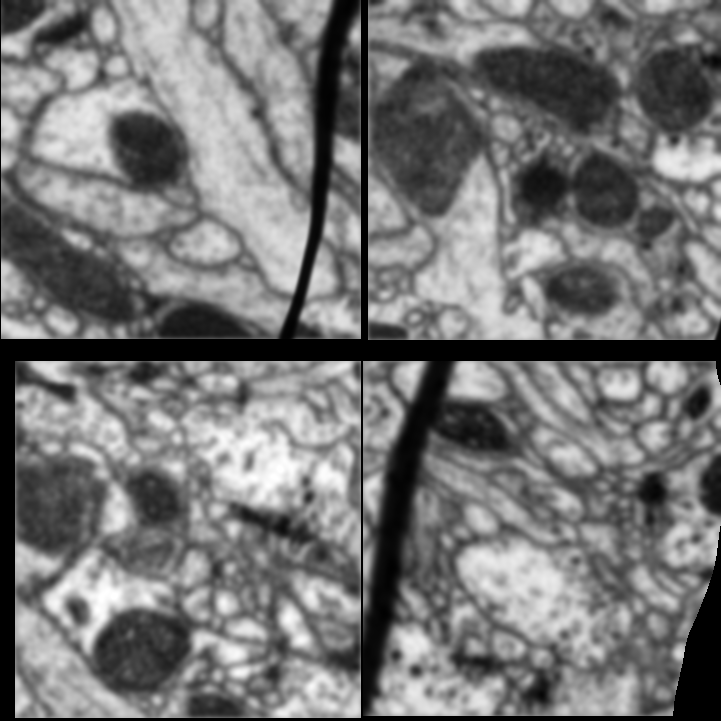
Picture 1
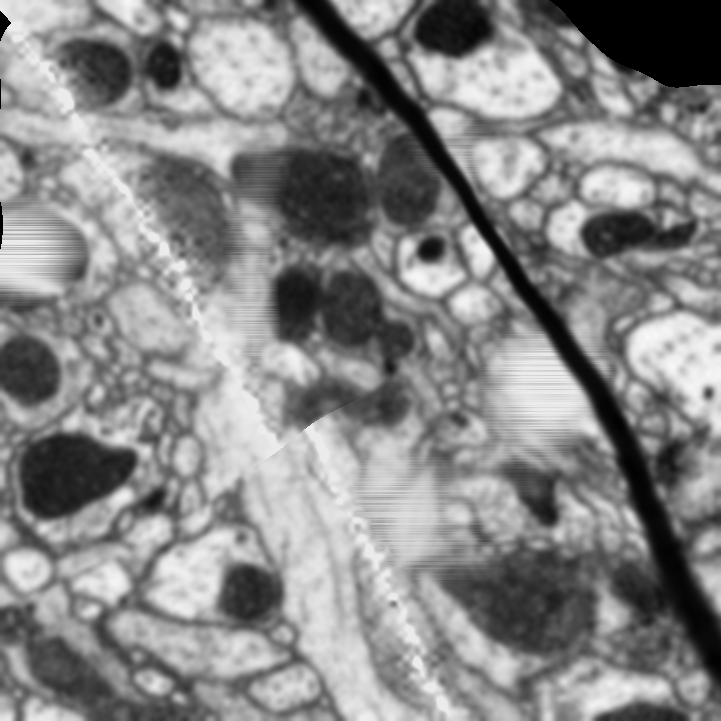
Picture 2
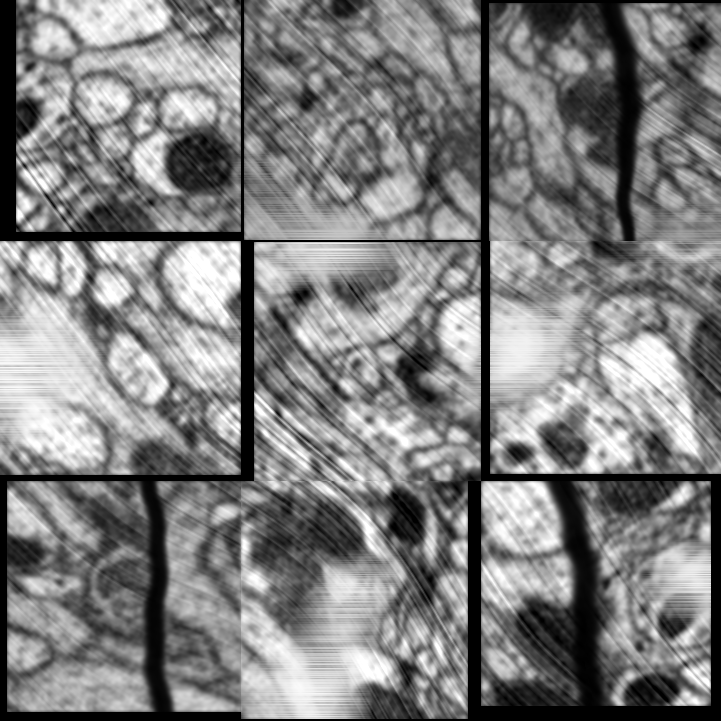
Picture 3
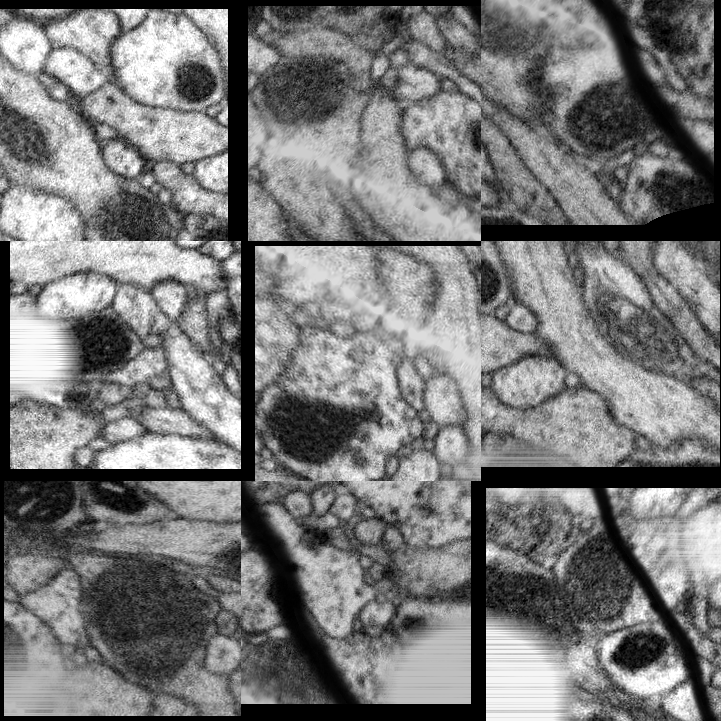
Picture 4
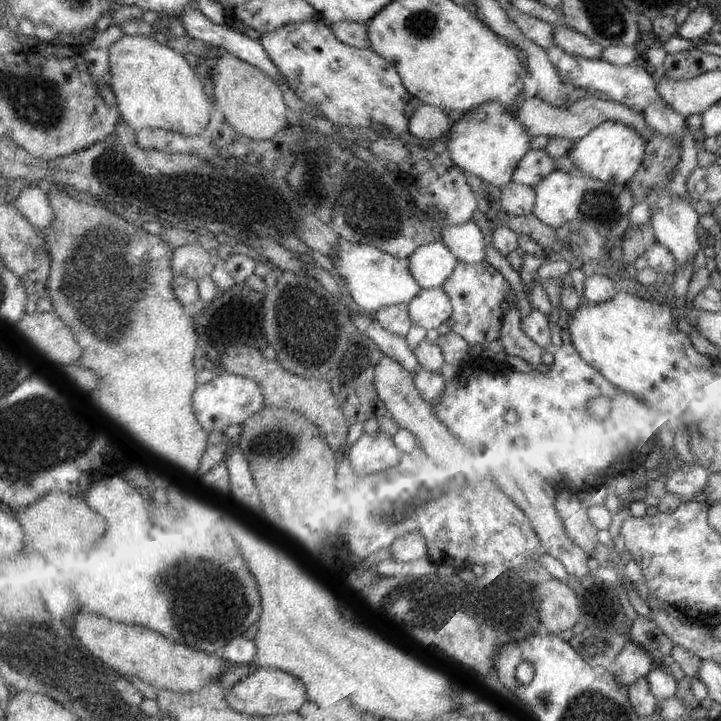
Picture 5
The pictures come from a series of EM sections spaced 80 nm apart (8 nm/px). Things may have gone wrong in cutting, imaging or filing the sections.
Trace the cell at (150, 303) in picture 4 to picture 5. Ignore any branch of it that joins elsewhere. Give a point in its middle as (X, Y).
(674, 225)

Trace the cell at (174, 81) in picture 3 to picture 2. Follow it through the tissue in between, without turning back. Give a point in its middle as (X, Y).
(657, 149)

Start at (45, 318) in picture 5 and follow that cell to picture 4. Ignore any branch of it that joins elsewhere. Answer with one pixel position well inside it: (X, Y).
(103, 699)

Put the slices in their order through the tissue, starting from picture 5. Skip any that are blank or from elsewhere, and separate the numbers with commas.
5, 1, 2, 4, 3

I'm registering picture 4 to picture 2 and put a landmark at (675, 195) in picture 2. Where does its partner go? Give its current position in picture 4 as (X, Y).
(131, 283)

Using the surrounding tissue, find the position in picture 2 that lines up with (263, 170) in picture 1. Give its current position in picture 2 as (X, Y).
(346, 616)

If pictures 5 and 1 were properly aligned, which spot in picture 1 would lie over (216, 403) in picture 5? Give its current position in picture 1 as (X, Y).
(520, 255)

